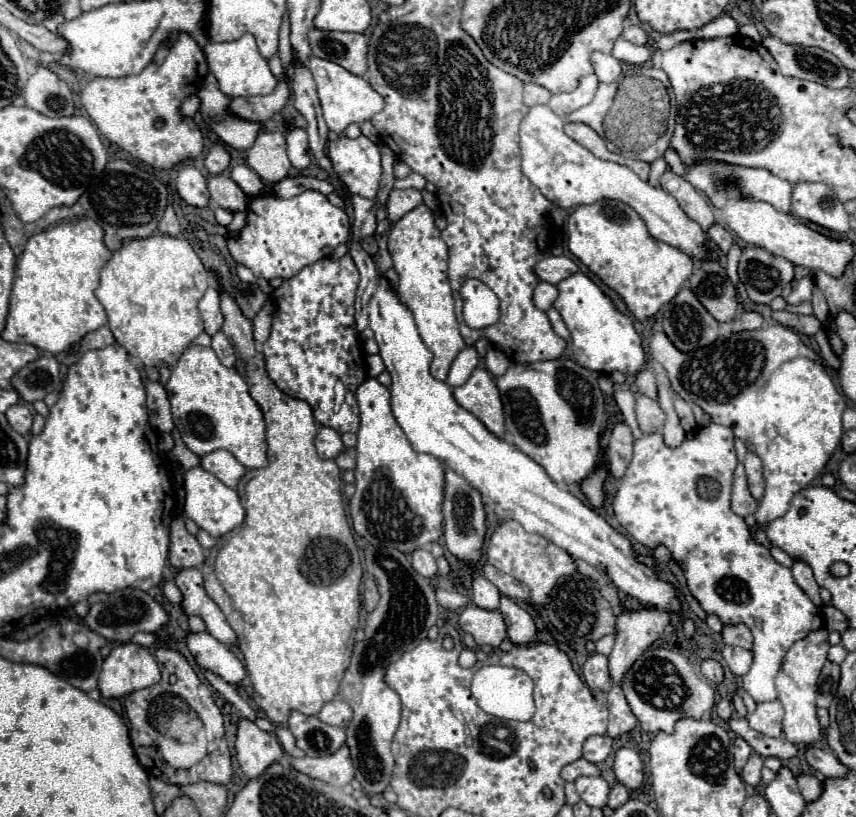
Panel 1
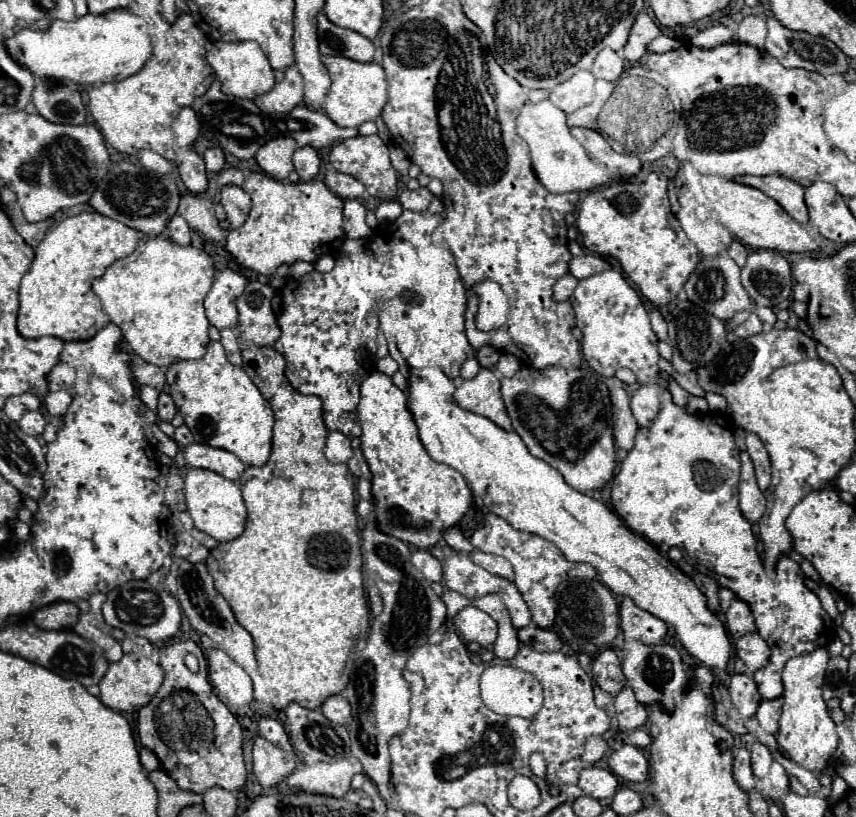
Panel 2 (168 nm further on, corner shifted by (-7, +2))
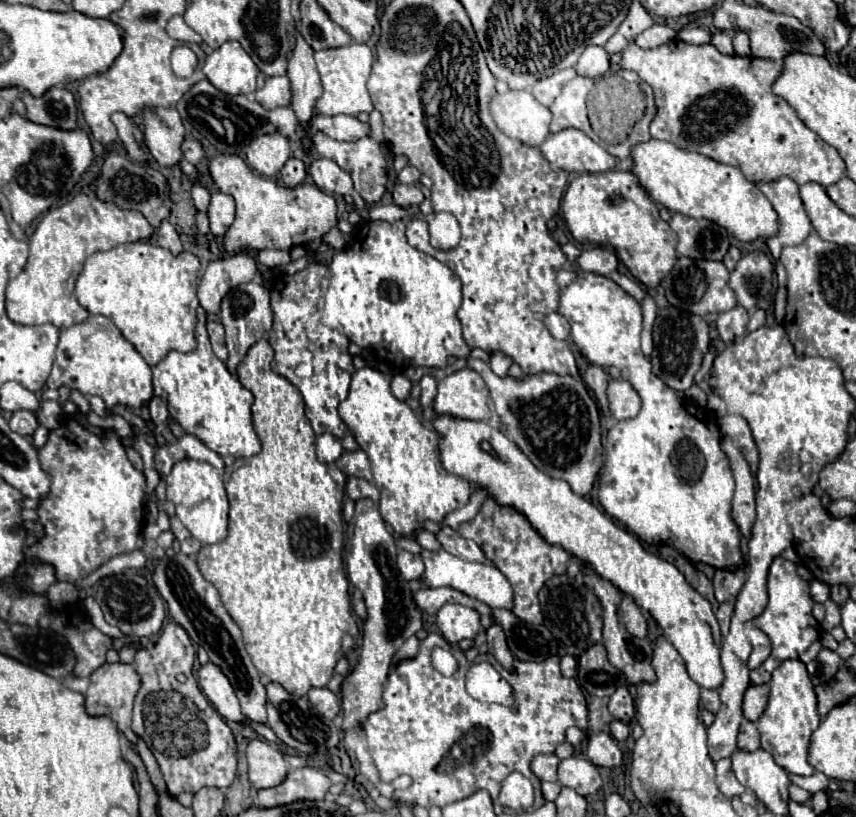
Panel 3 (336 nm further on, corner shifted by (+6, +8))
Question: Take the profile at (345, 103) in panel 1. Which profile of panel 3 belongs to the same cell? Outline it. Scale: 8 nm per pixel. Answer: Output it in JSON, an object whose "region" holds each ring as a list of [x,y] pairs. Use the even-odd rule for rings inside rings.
{"region":[[[349,44],[343,48],[315,52],[315,62],[317,62],[317,70],[321,74],[321,84],[323,84],[323,96],[315,104],[317,114],[357,116],[359,112],[373,110],[371,98],[369,98],[369,92],[365,86],[369,80],[369,74],[371,74],[371,64],[373,64],[373,52],[367,44]]]}

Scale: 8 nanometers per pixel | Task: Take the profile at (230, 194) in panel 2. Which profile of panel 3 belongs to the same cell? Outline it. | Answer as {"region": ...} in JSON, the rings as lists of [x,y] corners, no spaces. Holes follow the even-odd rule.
{"region":[[[213,192],[211,194],[211,204],[209,204],[209,222],[211,222],[211,234],[213,236],[223,236],[227,228],[235,220],[235,200],[233,196],[225,192]]]}

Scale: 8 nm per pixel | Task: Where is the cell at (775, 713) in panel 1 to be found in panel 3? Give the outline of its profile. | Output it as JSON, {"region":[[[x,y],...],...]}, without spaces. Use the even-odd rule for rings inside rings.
{"region":[[[759,684],[759,686],[749,686],[743,698],[743,714],[747,720],[757,722],[761,712],[765,712],[765,704],[769,700],[769,686]]]}

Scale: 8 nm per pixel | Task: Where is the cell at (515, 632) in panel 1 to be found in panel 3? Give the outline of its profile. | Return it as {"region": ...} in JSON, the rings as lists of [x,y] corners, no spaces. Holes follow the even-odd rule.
{"region":[[[423,550],[421,556],[425,562],[423,582],[427,586],[431,586],[431,588],[437,588],[437,586],[455,588],[471,598],[477,598],[477,600],[489,604],[491,608],[505,608],[505,610],[513,608],[513,588],[511,588],[509,580],[501,574],[501,570],[495,568],[493,564],[489,564],[489,562],[465,562],[465,560],[453,556],[445,550],[439,550],[439,552]]]}

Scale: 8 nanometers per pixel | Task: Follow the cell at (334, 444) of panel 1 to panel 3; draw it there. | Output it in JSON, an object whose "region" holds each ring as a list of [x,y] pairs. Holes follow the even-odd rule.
{"region":[[[333,434],[317,436],[317,458],[323,464],[333,464],[341,454],[343,454],[343,446],[339,438],[335,438]]]}

